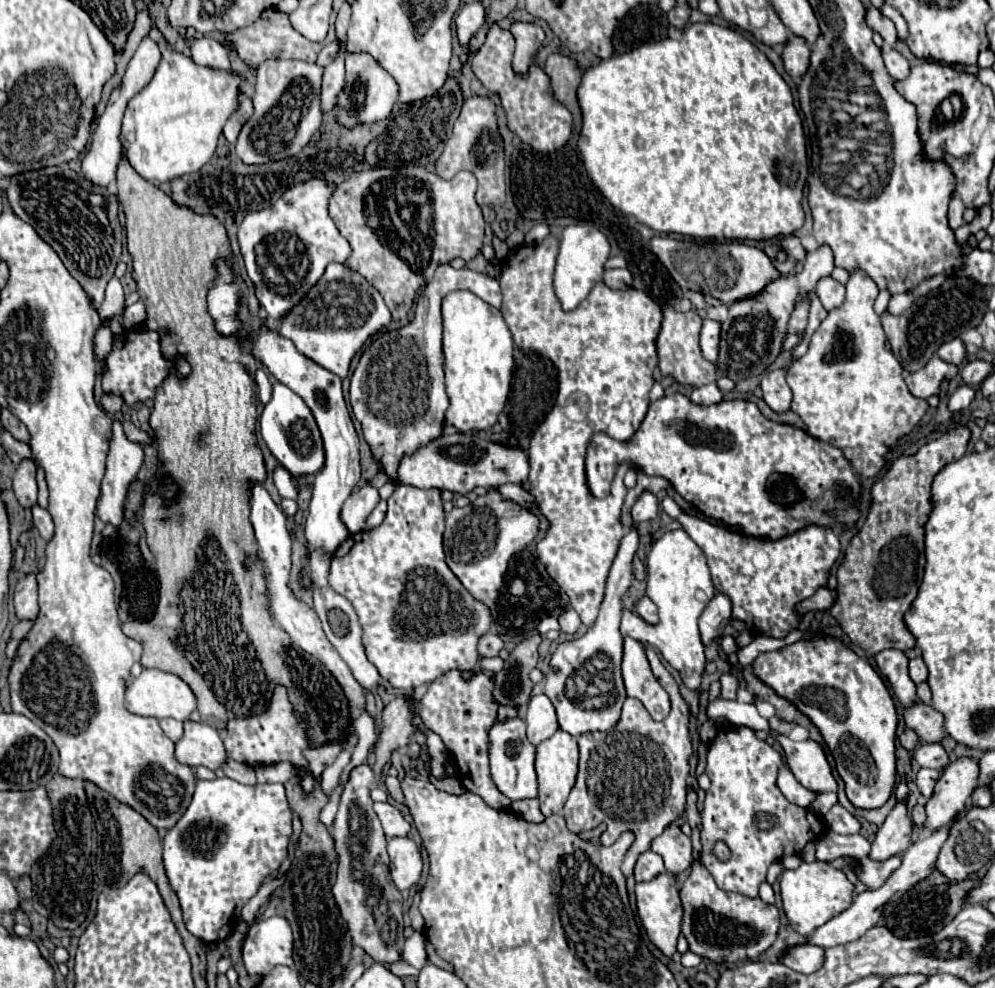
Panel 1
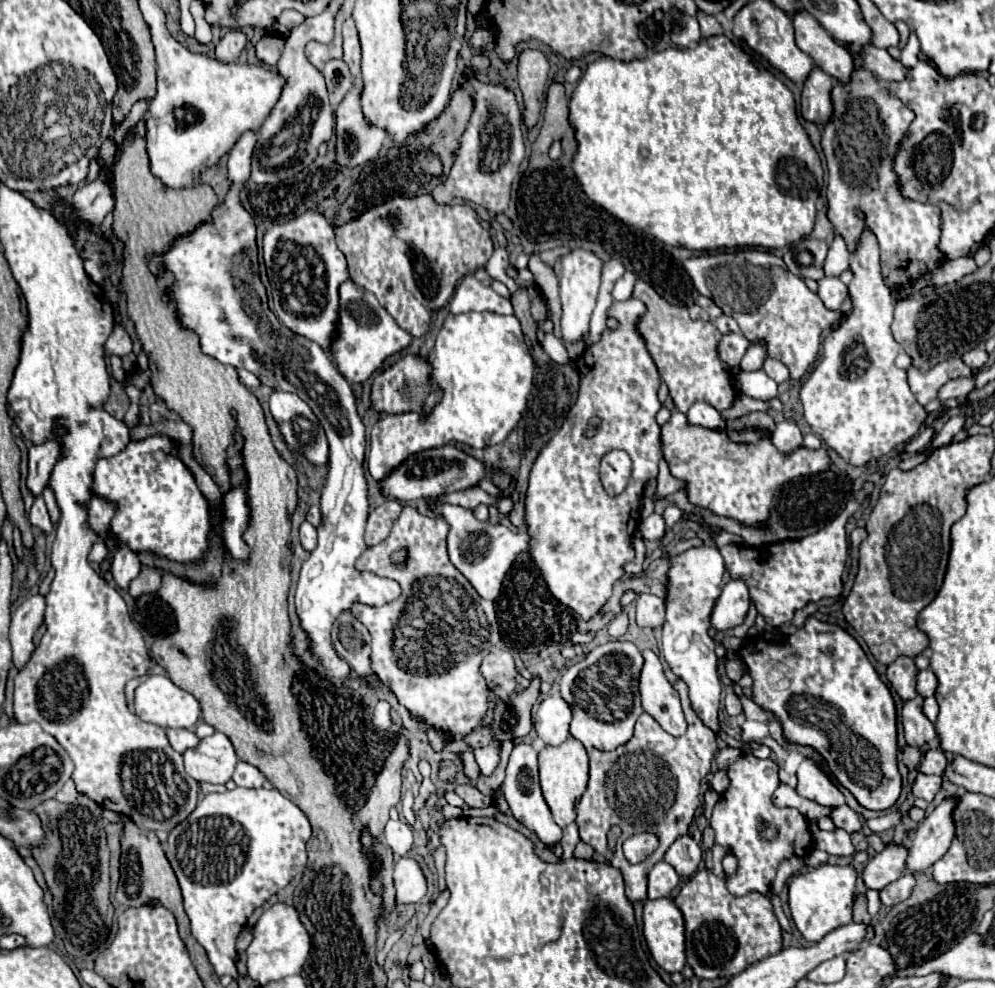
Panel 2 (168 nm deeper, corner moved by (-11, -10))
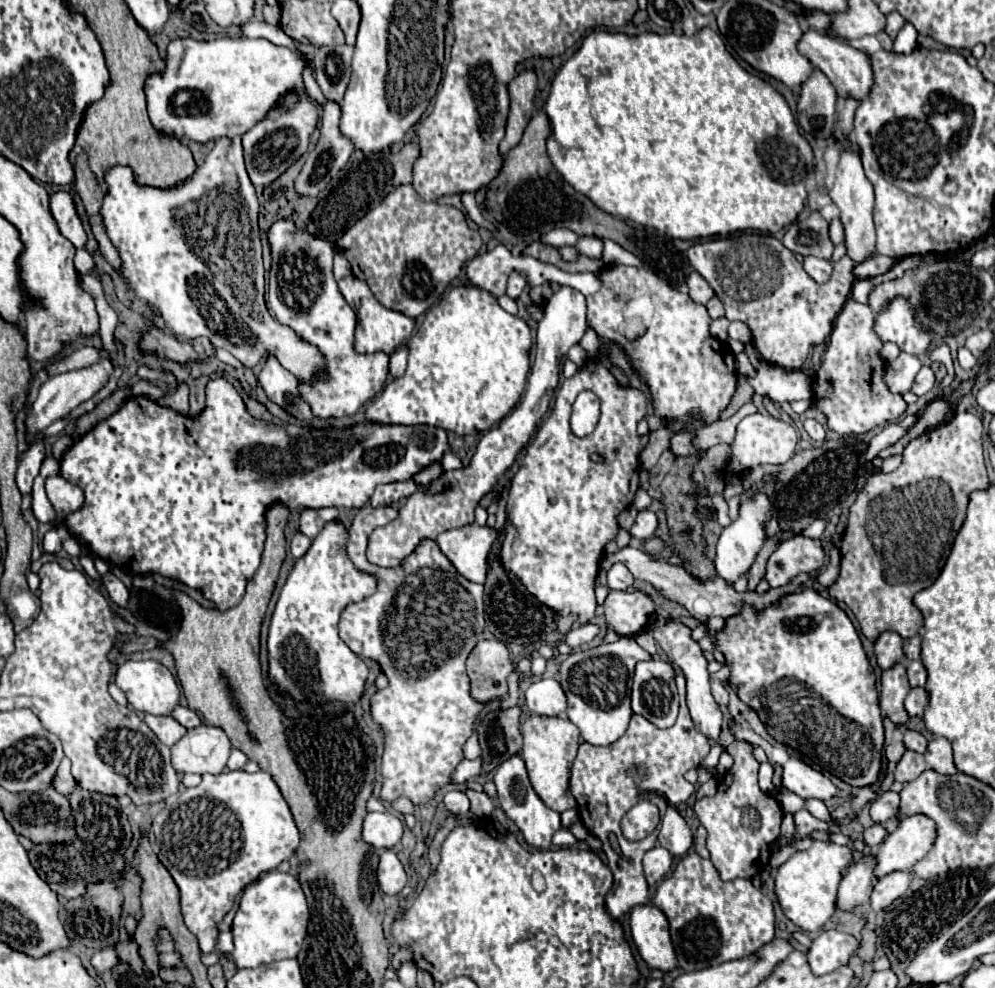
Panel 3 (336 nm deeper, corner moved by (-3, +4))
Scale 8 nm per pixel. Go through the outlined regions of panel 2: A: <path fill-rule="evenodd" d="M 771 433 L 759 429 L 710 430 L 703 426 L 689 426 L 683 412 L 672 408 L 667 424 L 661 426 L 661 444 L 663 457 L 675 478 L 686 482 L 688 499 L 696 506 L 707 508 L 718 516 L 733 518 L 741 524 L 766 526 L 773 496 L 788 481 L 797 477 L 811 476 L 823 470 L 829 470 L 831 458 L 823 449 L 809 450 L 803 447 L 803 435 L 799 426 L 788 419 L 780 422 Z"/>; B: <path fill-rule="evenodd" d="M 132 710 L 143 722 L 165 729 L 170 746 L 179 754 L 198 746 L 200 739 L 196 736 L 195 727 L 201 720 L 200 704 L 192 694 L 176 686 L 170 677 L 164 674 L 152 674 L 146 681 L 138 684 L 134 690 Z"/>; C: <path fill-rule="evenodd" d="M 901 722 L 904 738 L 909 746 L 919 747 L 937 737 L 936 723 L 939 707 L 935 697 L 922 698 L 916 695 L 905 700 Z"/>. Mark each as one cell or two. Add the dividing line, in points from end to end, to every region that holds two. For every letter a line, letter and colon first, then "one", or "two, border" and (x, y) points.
A: two, border (769, 433), (771, 444), (780, 454), (787, 455), (802, 447)
B: two, border (165, 729), (167, 727), (194, 729)
C: two, border (925, 699), (922, 702), (921, 710), (923, 715), (933, 723)

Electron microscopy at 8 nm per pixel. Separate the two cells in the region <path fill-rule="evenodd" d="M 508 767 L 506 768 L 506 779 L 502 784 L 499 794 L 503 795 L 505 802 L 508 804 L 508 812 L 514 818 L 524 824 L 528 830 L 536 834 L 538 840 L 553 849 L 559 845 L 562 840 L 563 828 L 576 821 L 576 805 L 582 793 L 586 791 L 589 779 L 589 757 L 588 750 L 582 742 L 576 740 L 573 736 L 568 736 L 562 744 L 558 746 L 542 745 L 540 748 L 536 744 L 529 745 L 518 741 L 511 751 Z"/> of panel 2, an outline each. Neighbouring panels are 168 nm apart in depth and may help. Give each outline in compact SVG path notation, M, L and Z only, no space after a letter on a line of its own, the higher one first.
M568 736L558 746L542 745L538 748L538 769L539 784L550 813L560 828L566 828L576 821L576 805L586 791L589 779L588 750L573 736Z
M518 741L511 752L505 772L506 779L504 784L501 785L499 794L505 798L505 802L509 807L508 812L511 812L518 822L521 822L528 830L536 834L538 840L544 846L553 849L561 843L563 828L556 824L552 813L550 813L550 808L548 808L546 800L544 800L544 795L542 795L539 784L538 746Z

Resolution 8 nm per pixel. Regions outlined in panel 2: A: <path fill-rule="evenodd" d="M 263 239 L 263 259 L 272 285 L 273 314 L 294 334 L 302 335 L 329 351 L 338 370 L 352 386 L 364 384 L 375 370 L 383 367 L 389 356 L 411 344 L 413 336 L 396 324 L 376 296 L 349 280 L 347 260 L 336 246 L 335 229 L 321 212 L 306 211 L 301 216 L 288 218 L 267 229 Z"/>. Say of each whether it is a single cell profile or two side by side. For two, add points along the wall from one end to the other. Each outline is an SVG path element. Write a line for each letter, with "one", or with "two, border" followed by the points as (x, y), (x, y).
A: two, border (348, 278), (338, 287), (338, 324), (336, 340), (330, 351)

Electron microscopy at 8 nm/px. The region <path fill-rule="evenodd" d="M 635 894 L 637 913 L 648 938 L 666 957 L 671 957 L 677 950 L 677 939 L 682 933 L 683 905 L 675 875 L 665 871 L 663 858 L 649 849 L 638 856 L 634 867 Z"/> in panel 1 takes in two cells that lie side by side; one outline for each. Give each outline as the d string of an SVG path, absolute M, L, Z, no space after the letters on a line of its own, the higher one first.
M649 849L638 856L634 867L634 878L636 882L652 880L655 876L665 871L663 858Z
M663 871L652 880L638 882L635 885L637 913L648 938L666 957L671 957L677 950L677 939L682 933L683 905L675 875Z

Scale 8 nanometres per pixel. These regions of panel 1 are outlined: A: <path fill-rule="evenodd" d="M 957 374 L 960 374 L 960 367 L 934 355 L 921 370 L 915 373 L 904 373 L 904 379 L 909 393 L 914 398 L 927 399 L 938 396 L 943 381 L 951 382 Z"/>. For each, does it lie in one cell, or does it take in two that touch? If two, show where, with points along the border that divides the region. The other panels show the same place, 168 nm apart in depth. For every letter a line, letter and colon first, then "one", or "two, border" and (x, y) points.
A: one

